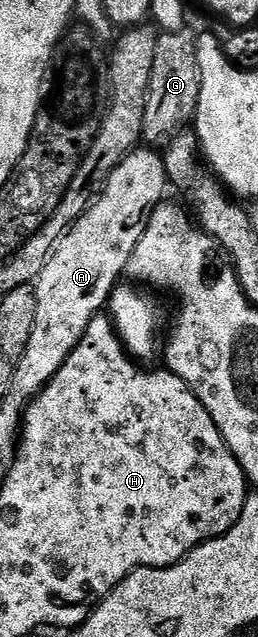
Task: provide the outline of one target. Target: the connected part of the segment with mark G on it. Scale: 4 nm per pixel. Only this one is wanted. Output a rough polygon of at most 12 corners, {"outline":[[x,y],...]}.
{"outline":[[163,32],[142,139],[156,149],[193,122],[197,36]]}

